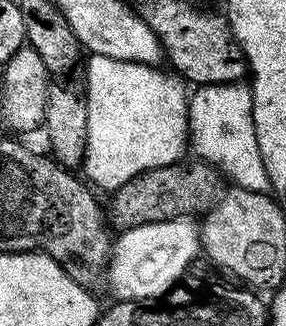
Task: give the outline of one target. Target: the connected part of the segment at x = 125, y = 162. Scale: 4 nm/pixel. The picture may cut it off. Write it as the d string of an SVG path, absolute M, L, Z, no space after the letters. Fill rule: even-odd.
M91 54L86 65L87 151L82 171L98 189L115 192L134 177L152 168L179 162L188 149L188 91L185 84L169 72L162 73L151 64L116 61L112 57Z

